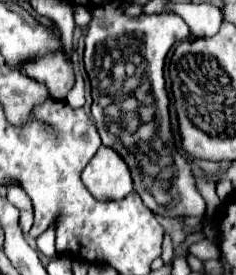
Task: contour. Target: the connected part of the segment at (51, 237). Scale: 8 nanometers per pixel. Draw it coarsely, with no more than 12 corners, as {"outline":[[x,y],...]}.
{"outline":[[47,227],[35,241],[43,255],[55,253],[55,227]]}

